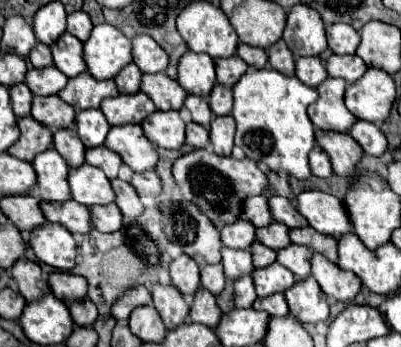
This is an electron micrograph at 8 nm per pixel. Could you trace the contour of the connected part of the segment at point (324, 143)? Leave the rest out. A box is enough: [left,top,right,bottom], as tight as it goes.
[315,130,363,178]

